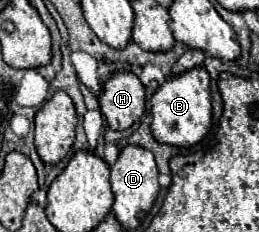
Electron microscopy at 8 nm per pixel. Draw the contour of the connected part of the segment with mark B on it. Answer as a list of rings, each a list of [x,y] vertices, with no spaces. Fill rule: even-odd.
[[[194,67],[190,71],[168,77],[158,91],[152,95],[152,133],[160,143],[170,143],[176,147],[196,145],[210,129],[212,105],[210,105],[210,75],[204,67]]]

